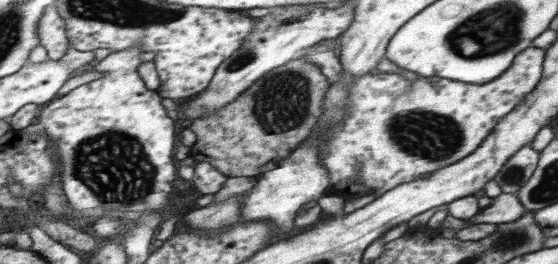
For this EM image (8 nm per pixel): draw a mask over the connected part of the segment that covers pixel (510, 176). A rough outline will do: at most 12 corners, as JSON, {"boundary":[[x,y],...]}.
{"boundary":[[530,144],[508,158],[495,174],[502,193],[516,193],[536,168]]}

